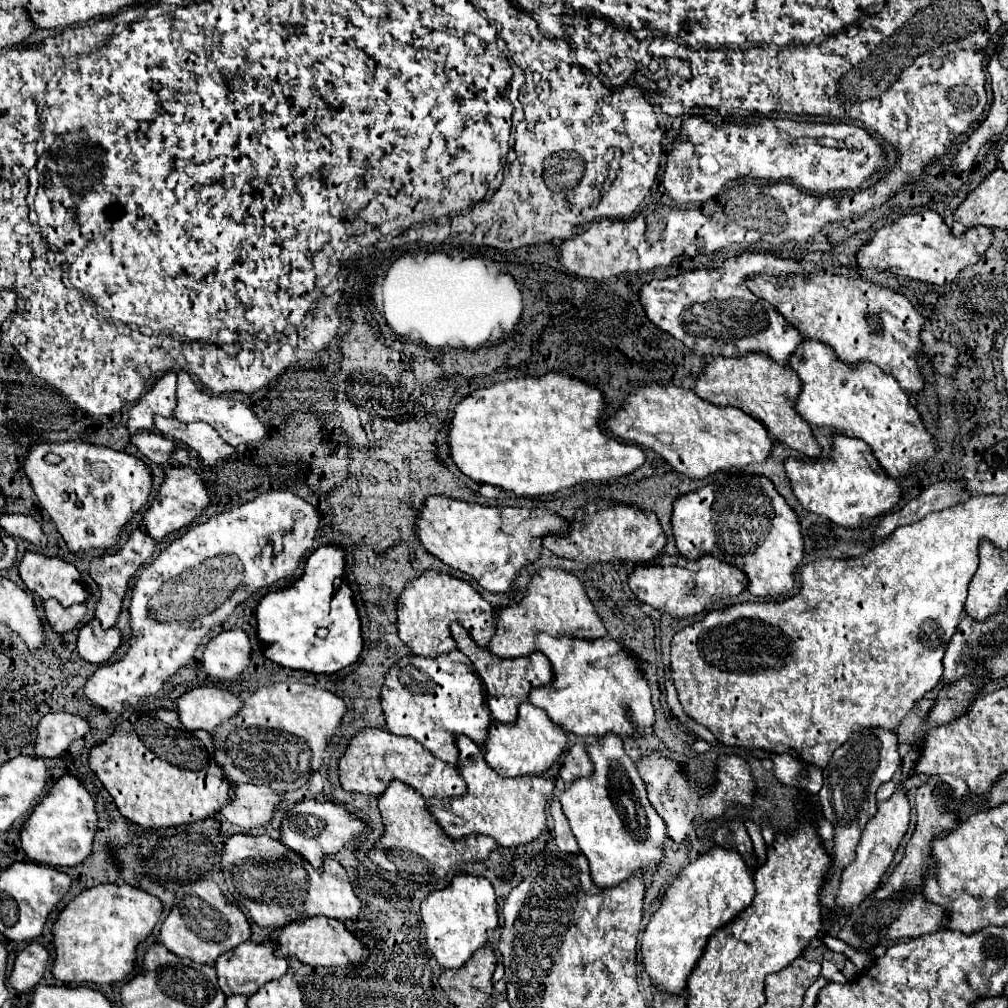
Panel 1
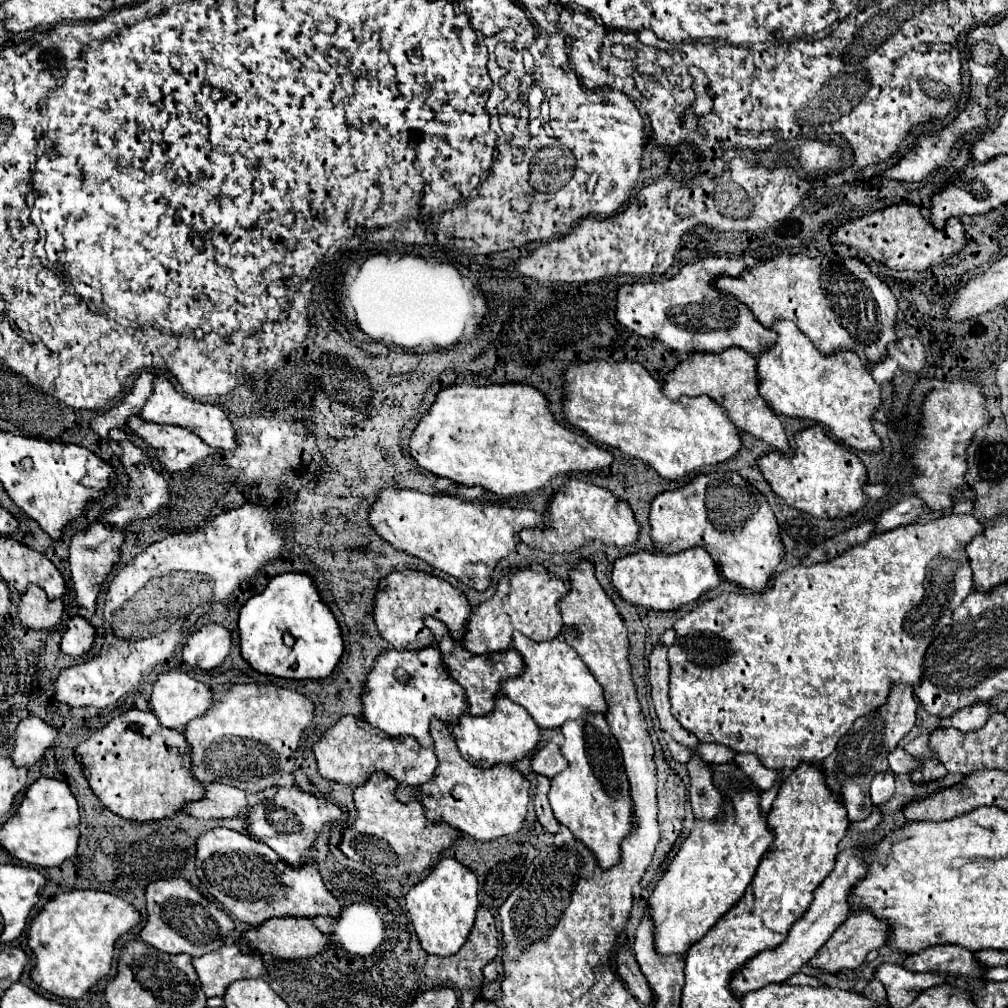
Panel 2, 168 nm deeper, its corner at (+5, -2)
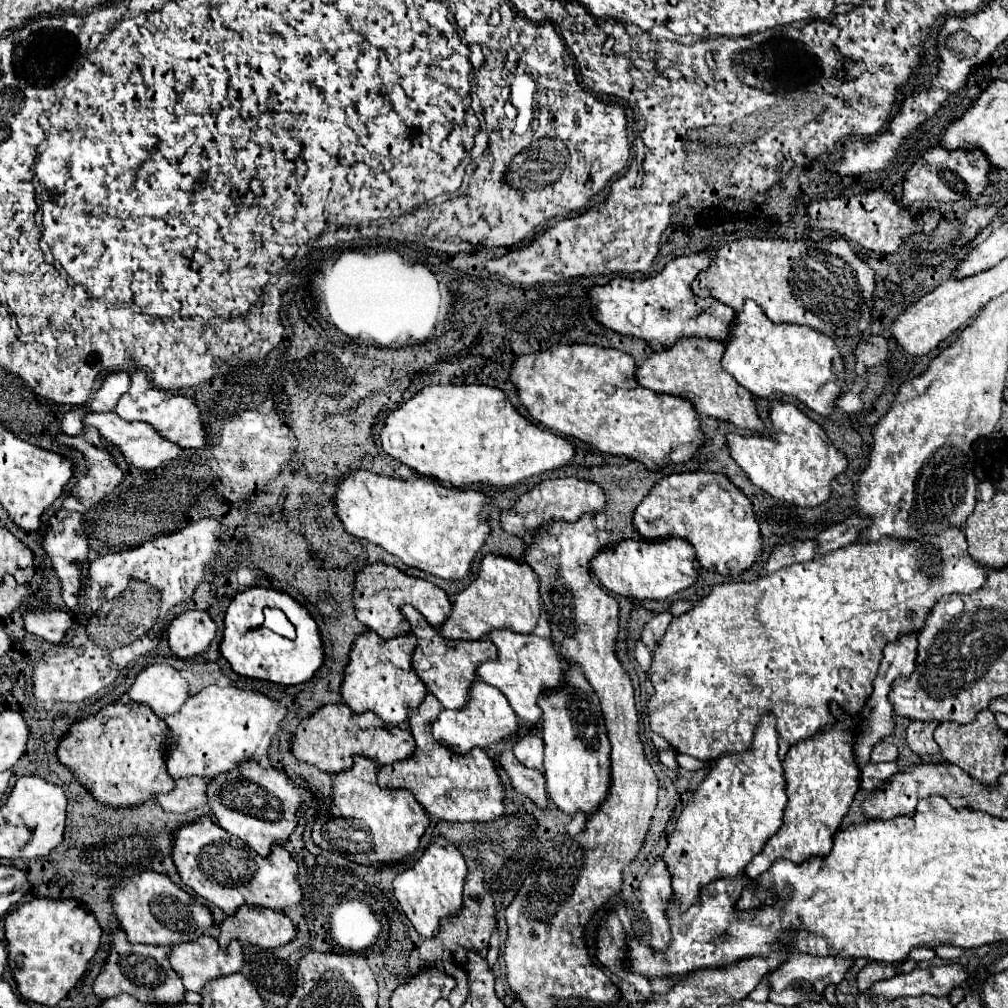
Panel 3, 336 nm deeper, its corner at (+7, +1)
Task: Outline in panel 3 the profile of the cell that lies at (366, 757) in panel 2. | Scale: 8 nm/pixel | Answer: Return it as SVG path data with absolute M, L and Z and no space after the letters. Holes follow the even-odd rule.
M332 703L318 707L310 717L300 721L296 733L290 739L290 751L296 759L316 765L320 771L336 775L340 771L350 769L352 755L364 755L378 765L390 765L402 761L414 753L414 739L410 739L410 731L400 725L384 723L376 713L352 713L344 703Z

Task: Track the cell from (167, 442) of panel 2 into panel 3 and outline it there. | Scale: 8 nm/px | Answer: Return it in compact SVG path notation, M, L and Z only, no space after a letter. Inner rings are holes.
M90 411L82 417L82 423L94 425L98 429L100 437L104 439L104 443L118 449L124 455L126 463L130 467L136 467L136 469L156 469L162 463L176 459L182 453L182 449L178 449L178 445L170 445L170 441L162 441L162 437L158 437L158 433L154 433L154 429L150 429L150 425L128 423L122 417L118 417L116 413L94 413L94 411Z

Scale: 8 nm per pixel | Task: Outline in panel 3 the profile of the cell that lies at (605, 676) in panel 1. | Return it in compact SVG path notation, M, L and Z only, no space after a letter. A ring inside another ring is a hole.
M492 629L490 641L496 645L498 657L494 661L480 663L478 677L484 683L494 685L496 689L502 691L502 695L508 699L518 719L532 725L540 723L542 713L536 705L536 697L540 697L540 693L544 693L546 689L558 687L562 681L562 669L566 667L558 649L548 639L536 637L536 635L520 635L510 629Z

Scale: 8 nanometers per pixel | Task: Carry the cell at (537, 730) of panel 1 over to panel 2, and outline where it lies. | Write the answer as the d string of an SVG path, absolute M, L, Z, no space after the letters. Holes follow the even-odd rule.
M506 696L496 698L496 708L490 714L480 716L480 718L470 716L470 714L462 716L460 722L452 726L452 730L454 730L454 738L456 738L458 748L464 754L464 758L482 770L488 770L496 764L520 762L542 740L540 726L536 724L536 720L532 720L532 716L522 706L514 704Z

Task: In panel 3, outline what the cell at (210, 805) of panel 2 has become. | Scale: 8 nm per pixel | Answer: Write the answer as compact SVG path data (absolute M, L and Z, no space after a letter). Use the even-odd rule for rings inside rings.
M186 777L186 779L178 779L174 789L168 793L160 793L156 799L156 803L164 809L164 811L172 811L172 813L186 813L192 811L196 807L206 805L206 781L202 777Z

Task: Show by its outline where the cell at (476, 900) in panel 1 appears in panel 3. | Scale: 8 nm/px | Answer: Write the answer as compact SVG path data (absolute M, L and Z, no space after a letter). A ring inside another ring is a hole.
M436 835L430 841L430 845L424 849L422 857L410 869L394 877L392 881L394 895L403 912L406 913L406 917L412 921L412 925L422 937L432 937L438 931L440 917L458 913L466 873L468 873L468 867L458 847L450 843L446 837Z

